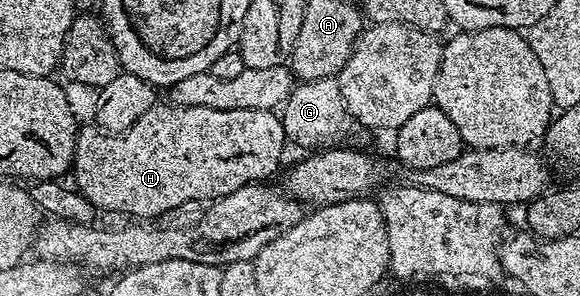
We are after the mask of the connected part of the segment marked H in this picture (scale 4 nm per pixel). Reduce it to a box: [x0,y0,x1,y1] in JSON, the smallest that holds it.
[71,101,287,217]

